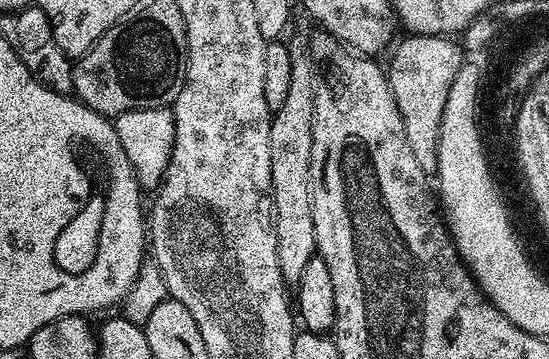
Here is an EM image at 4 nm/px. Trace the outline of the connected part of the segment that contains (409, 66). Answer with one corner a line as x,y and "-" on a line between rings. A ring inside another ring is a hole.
406,35
398,46
393,46
394,54
390,57
390,65
388,64
386,78
392,91
392,99
396,99
400,119
404,123
404,135
408,135
408,147
412,147
412,155
416,155
416,163
420,163
420,171
427,175
437,174
438,135
444,103
452,87
452,79
456,79
464,64
463,46
458,46
454,41
457,40
446,35

